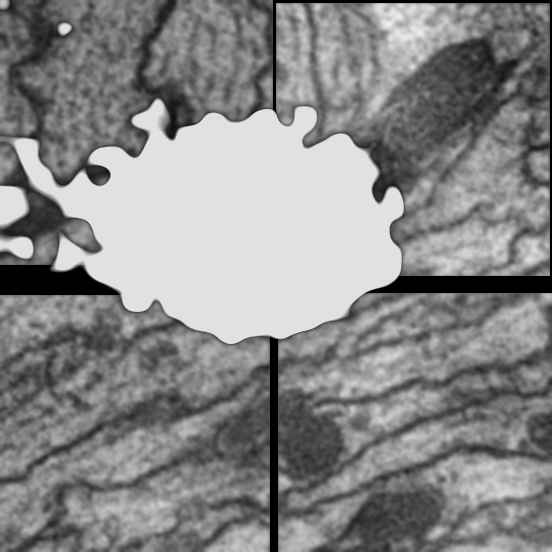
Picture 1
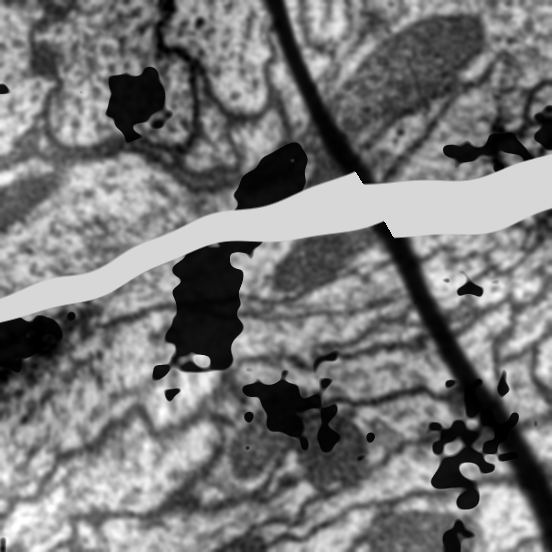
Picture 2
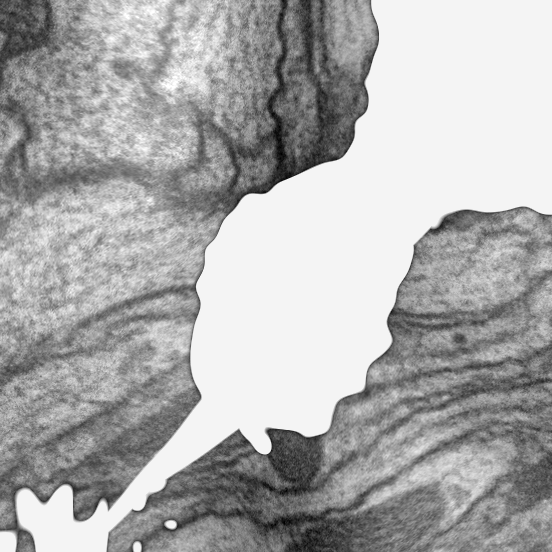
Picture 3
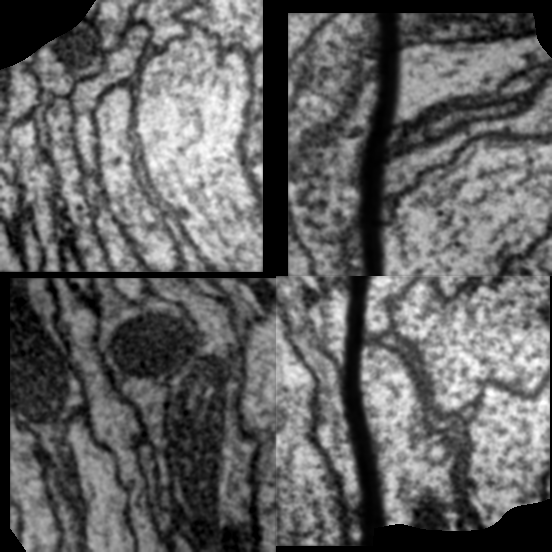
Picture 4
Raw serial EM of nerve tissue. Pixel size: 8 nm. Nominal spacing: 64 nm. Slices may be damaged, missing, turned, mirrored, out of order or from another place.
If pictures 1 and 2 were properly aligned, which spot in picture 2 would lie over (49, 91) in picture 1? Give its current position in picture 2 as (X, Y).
(71, 46)

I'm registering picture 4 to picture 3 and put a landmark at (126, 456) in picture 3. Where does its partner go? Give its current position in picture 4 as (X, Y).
(195, 503)

